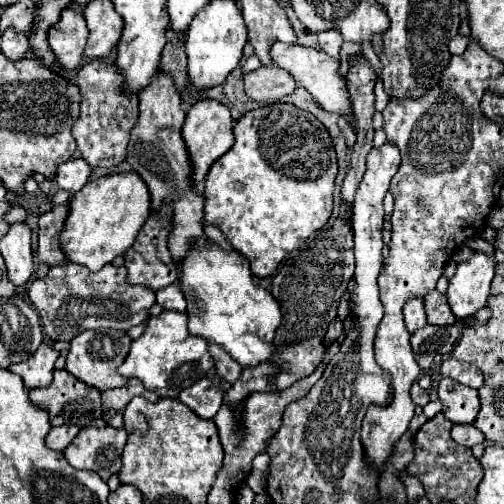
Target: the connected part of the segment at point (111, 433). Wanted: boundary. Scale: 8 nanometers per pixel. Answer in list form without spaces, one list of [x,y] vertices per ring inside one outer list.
[[[110,425],[102,429],[86,427],[74,437],[72,445],[68,445],[64,457],[74,469],[96,471],[104,481],[108,481],[110,475],[120,471],[126,439],[126,429],[114,429]]]

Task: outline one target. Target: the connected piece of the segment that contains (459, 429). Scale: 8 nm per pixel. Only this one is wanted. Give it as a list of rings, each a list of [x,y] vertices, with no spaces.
[[[454,425],[452,439],[464,447],[472,447],[476,443],[484,443],[484,435],[474,425]]]

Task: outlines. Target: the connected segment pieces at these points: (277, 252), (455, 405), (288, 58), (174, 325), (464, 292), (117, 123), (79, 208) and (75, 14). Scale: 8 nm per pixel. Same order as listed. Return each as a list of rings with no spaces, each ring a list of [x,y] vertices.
[[[276,103],[276,105],[266,105],[266,107],[260,107],[260,109],[254,109],[254,111],[248,111],[244,113],[236,125],[234,125],[234,137],[236,137],[236,143],[232,145],[232,149],[228,153],[224,153],[208,171],[206,175],[206,181],[204,181],[204,221],[210,223],[210,225],[216,225],[224,237],[232,243],[232,247],[236,247],[242,255],[248,257],[250,261],[250,267],[252,267],[252,273],[256,277],[270,277],[278,263],[294,249],[298,249],[314,231],[322,229],[326,223],[328,223],[328,217],[332,215],[332,193],[334,193],[334,179],[336,179],[336,173],[338,173],[338,165],[336,165],[336,151],[334,151],[334,145],[332,145],[332,139],[326,131],[326,127],[308,111],[302,111],[290,103]]]
[[[444,377],[438,385],[438,397],[442,401],[442,413],[452,423],[472,423],[480,409],[478,391]]]
[[[276,43],[272,45],[272,59],[278,67],[286,69],[296,83],[300,83],[304,89],[308,89],[308,93],[328,111],[328,113],[336,113],[342,117],[348,117],[348,123],[352,125],[352,129],[356,131],[356,119],[352,115],[352,103],[350,103],[350,93],[346,87],[346,79],[340,75],[340,61],[334,57],[328,57],[324,51],[312,49],[312,47],[302,47],[302,45],[284,45],[284,43]]]
[[[162,311],[158,317],[146,321],[144,333],[132,341],[130,351],[124,363],[118,367],[118,373],[124,377],[136,377],[148,391],[154,391],[158,397],[176,399],[178,393],[196,383],[196,379],[206,377],[214,367],[214,361],[208,353],[208,343],[202,337],[188,333],[186,313]]]
[[[476,251],[466,261],[458,263],[446,291],[450,309],[458,319],[466,319],[484,307],[496,265],[496,257],[482,251]]]
[[[92,59],[86,63],[78,75],[76,85],[80,87],[80,115],[72,125],[72,137],[76,139],[76,145],[82,153],[82,159],[88,161],[90,167],[116,167],[126,159],[126,147],[130,139],[130,131],[138,119],[138,95],[136,93],[124,93],[124,77],[116,69],[116,65],[108,65],[100,59]]]
[[[136,173],[106,175],[86,183],[68,203],[68,217],[60,231],[60,249],[66,259],[90,271],[100,271],[114,257],[122,255],[136,239],[150,213],[150,193]]]
[[[64,9],[58,25],[48,31],[48,43],[56,53],[56,61],[66,71],[74,71],[80,65],[86,39],[88,29],[84,15],[74,9]]]

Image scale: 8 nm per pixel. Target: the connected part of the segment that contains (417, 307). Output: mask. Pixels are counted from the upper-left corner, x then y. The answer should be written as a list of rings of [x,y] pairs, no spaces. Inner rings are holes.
[[[420,297],[410,299],[404,305],[404,319],[406,319],[406,327],[410,333],[414,333],[416,329],[426,325],[426,313],[424,313],[424,301]]]

